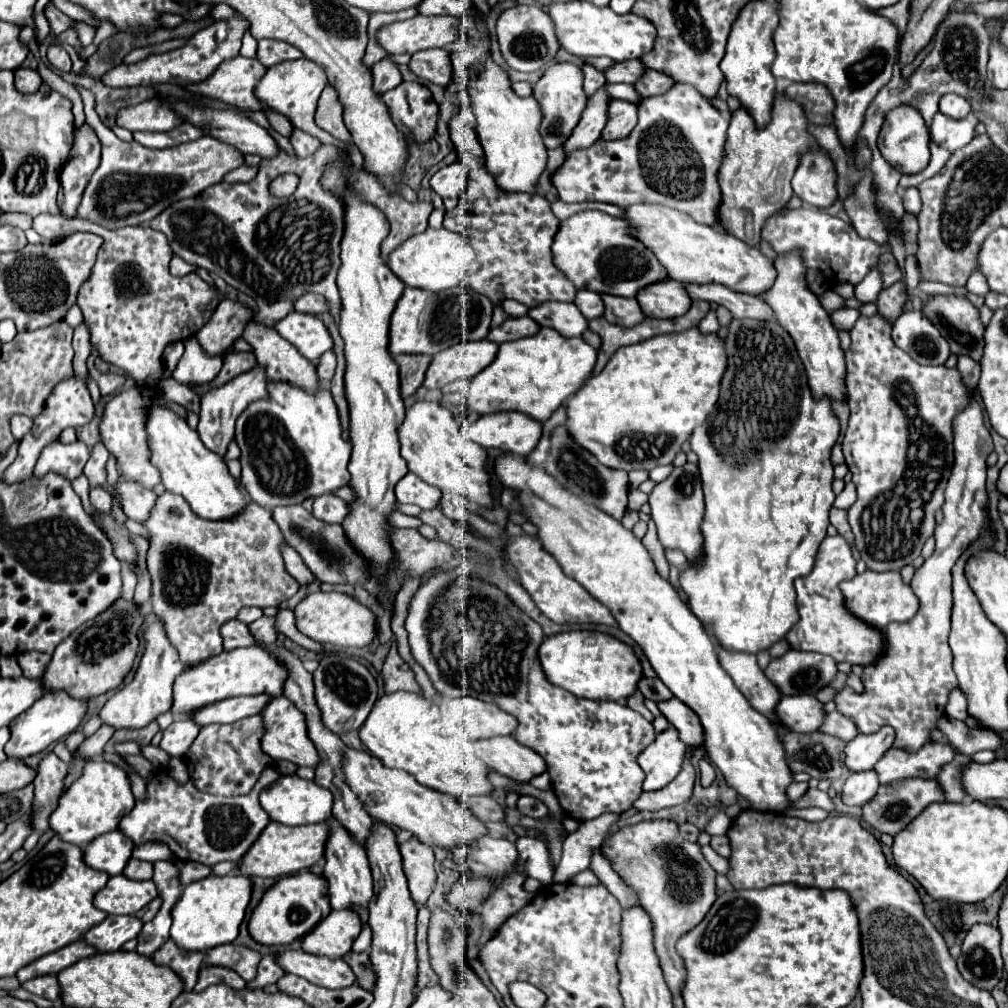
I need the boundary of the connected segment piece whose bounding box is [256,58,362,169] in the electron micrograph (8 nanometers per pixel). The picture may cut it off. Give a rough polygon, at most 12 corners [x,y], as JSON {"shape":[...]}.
{"shape":[[308,60],[272,66],[256,86],[262,104],[294,126],[344,148],[356,169],[362,154],[314,124],[326,70]]}

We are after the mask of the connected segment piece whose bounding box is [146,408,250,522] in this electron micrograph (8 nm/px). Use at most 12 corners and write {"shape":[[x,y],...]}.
{"shape":[[166,408],[146,430],[166,490],[204,520],[244,514],[226,462]]}

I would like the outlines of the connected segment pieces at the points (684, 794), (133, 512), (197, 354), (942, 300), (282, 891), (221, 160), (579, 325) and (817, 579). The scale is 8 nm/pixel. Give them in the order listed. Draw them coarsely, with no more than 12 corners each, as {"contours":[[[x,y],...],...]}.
{"contours":[[[686,750],[680,774],[664,788],[644,792],[636,810],[662,810],[690,800],[696,770]],[[118,478],[124,514],[146,522],[158,496]],[[196,338],[174,370],[182,384],[214,380],[222,358],[206,354]],[[934,294],[922,312],[952,354],[980,362],[984,330],[968,298]],[[298,872],[266,890],[248,922],[258,944],[302,938],[330,914],[328,884]],[[80,86],[102,162],[78,218],[148,224],[244,164],[212,136],[162,150],[124,142]],[[546,302],[528,310],[540,326],[582,336],[588,320],[576,304]],[[826,536],[814,570],[796,578],[792,648],[870,666],[884,632],[846,608],[856,560]]]}

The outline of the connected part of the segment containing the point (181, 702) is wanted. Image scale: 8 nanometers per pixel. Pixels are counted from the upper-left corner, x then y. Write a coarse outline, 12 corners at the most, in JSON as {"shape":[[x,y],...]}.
{"shape":[[236,648],[176,678],[174,716],[232,696],[280,696],[286,670]]}

